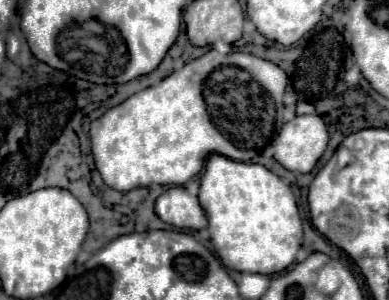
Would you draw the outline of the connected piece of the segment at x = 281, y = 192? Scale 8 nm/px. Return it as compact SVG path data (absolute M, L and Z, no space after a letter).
M211 155L201 177L199 203L209 221L211 243L225 267L275 275L295 263L303 239L303 223L291 187L263 165L239 163Z

